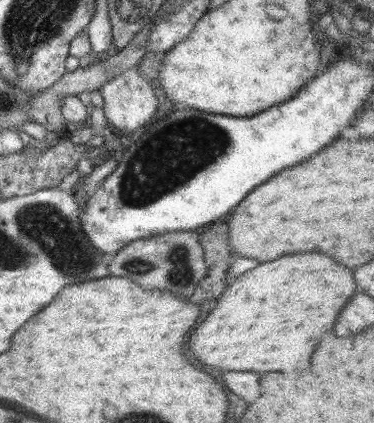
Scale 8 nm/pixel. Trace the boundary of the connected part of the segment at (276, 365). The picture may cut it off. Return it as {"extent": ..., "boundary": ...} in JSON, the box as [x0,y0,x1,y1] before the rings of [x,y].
{"extent":[188,253,354,373],"boundary":[[[296,253],[256,265],[226,287],[218,305],[190,333],[188,349],[196,361],[214,369],[254,373],[304,369],[316,341],[334,325],[336,313],[354,291],[352,273],[322,253]]]}

